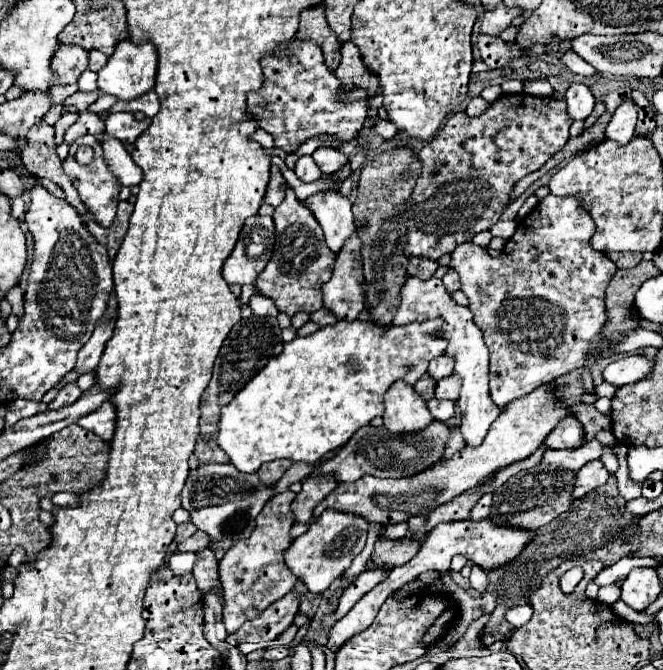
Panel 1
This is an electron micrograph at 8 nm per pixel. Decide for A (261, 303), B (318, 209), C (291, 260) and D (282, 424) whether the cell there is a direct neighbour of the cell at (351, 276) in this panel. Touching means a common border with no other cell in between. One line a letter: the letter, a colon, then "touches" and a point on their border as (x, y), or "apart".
A: apart
B: touches (344, 244)
C: touches (327, 280)
D: touches (348, 320)

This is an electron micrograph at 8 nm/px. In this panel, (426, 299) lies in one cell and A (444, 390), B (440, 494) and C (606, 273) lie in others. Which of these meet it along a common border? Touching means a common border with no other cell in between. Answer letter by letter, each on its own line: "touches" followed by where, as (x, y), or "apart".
A: touches (460, 385)
B: touches (487, 432)
C: touches (489, 356)

